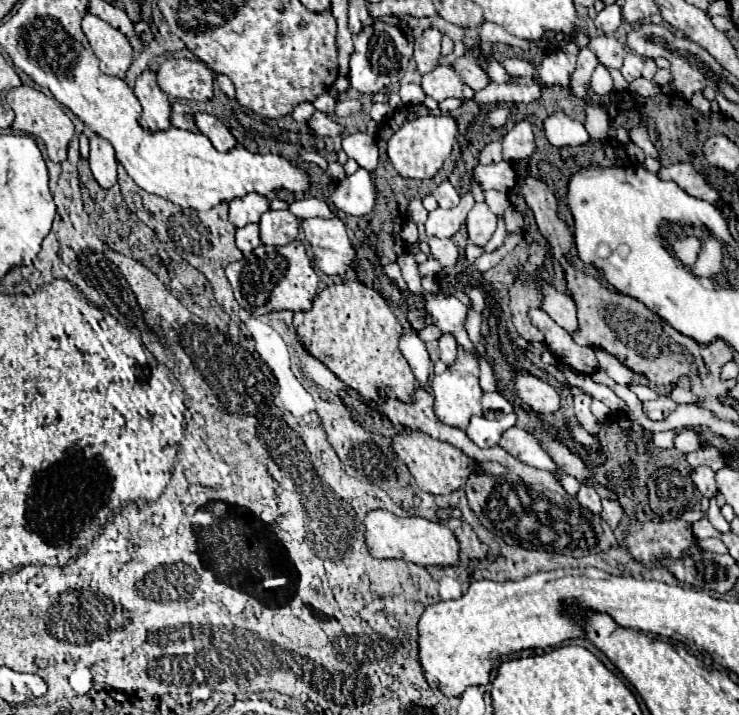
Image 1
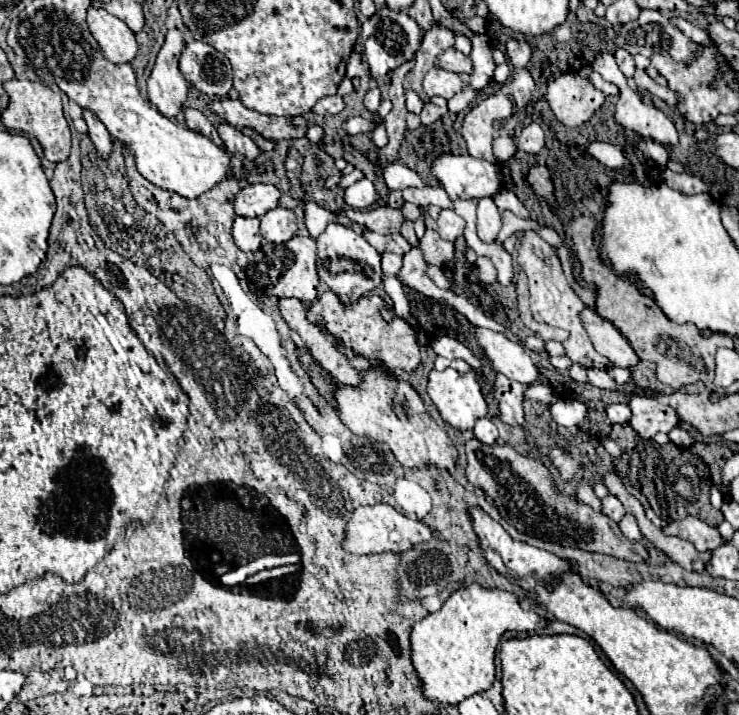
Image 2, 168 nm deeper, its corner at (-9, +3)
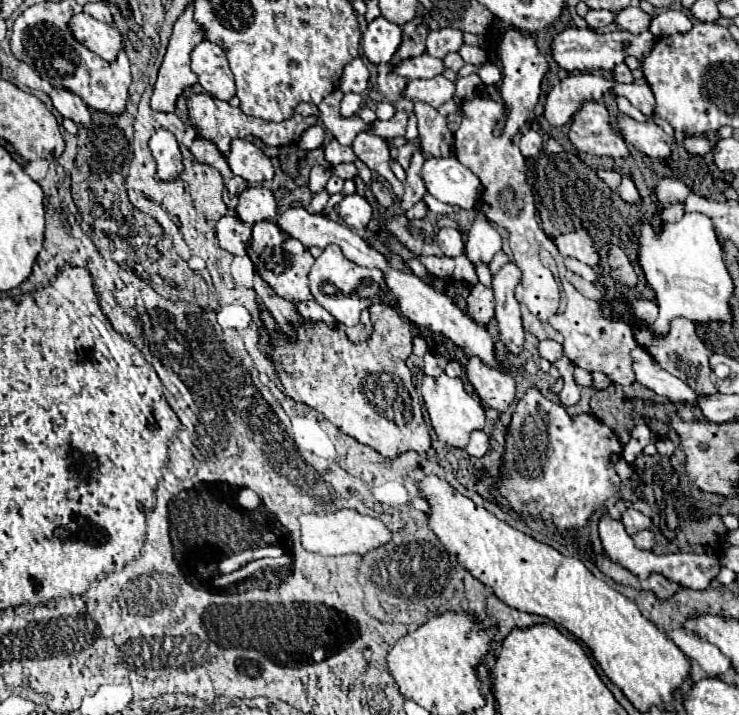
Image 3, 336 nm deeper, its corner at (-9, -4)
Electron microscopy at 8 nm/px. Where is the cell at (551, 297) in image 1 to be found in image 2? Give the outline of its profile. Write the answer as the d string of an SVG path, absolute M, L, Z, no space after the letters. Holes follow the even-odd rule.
M585 307L581 311L581 323L583 323L595 351L599 355L607 357L613 363L613 367L633 369L639 363L639 357L629 347L625 337L621 337L621 333L617 333L617 329L609 321L597 317L597 313L593 309Z

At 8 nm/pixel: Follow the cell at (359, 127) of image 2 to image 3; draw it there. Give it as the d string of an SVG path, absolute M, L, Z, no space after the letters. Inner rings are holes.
M397 110L395 116L387 122L375 120L371 124L371 134L377 134L381 138L395 138L395 136L403 136L405 128L407 128L407 120L409 120L409 112L407 110Z

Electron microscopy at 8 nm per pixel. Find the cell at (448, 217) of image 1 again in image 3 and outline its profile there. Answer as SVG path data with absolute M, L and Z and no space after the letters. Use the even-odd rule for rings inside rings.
M441 228L437 232L437 244L445 256L459 256L463 254L463 240L461 232L453 228Z

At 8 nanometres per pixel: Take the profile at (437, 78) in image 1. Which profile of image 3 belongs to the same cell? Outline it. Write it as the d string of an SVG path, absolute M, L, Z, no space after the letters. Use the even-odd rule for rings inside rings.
M441 74L429 80L409 80L401 90L401 96L411 102L427 102L433 108L439 108L455 96L455 82L447 80Z

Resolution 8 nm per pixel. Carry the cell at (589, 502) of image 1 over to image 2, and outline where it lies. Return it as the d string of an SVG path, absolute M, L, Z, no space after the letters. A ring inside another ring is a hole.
M603 497L601 507L603 507L603 513L613 521L619 521L625 515L625 507L621 505L621 501L617 501L617 497Z

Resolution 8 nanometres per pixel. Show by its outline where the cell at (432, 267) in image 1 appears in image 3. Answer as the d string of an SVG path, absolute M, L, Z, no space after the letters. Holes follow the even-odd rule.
M331 244L323 250L323 254L315 260L309 270L309 288L311 296L343 326L355 326L359 322L359 314L375 302L381 302L387 292L385 280L377 268L361 268L351 260L345 260L341 248Z

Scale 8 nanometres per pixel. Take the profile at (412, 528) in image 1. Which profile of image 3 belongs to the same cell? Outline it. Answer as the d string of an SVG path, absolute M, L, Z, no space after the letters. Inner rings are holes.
M337 510L333 514L301 514L301 544L309 552L341 556L341 554L365 554L389 540L387 526L371 516L363 516L357 510Z

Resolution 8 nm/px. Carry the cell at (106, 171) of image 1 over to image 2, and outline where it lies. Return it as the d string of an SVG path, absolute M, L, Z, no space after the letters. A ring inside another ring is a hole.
M83 111L83 119L87 121L87 127L89 127L89 137L97 149L97 155L101 159L107 159L111 155L111 149L113 149L113 139L107 131L107 127L89 111Z

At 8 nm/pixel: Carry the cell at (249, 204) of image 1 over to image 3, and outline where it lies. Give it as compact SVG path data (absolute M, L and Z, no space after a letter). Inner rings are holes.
M251 186L243 190L237 202L237 216L247 224L273 220L277 216L277 204L273 192L263 186Z

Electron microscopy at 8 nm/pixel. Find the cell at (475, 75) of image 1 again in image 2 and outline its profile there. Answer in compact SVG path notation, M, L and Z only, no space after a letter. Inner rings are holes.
M447 49L445 53L441 53L437 65L445 71L453 71L453 73L473 73L473 63L469 57L465 57L461 51L457 49Z

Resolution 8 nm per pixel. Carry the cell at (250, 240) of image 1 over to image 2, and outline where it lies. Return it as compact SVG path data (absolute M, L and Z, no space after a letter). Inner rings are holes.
M235 217L233 223L233 239L237 247L245 253L255 253L261 247L261 233L259 233L259 219L245 219Z

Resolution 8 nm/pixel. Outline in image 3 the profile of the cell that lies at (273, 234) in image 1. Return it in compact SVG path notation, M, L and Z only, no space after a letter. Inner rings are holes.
M263 220L263 222L253 224L251 236L253 236L253 246L259 246L259 248L277 246L277 244L283 244L283 240L285 240L285 236L277 228L277 224L273 224L269 220Z

